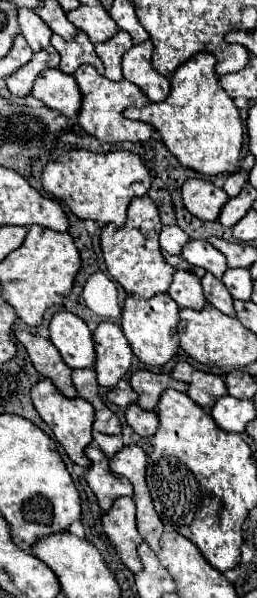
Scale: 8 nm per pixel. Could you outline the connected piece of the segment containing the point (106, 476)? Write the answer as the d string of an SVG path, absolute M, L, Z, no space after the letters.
M89 444L85 448L85 454L87 458L91 460L91 466L89 466L89 472L87 472L87 484L89 488L93 490L93 494L97 496L97 502L99 502L99 508L103 512L107 512L113 504L115 498L121 498L121 496L133 496L133 486L127 478L121 478L121 476L115 476L111 470L109 470L109 460L107 456L99 450L97 444Z

